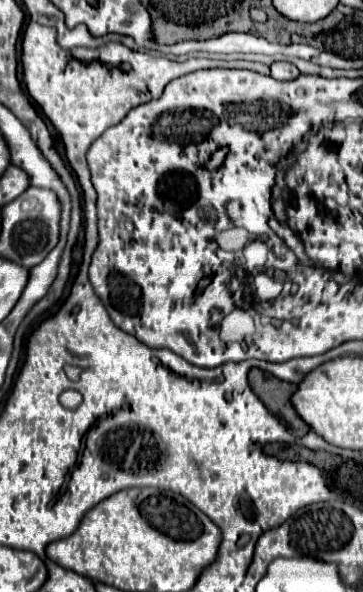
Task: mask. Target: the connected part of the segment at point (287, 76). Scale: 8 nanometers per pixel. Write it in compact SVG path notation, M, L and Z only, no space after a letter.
M276 61L270 65L272 69L272 77L278 79L278 81L290 81L290 79L296 79L298 77L298 67L290 61Z

